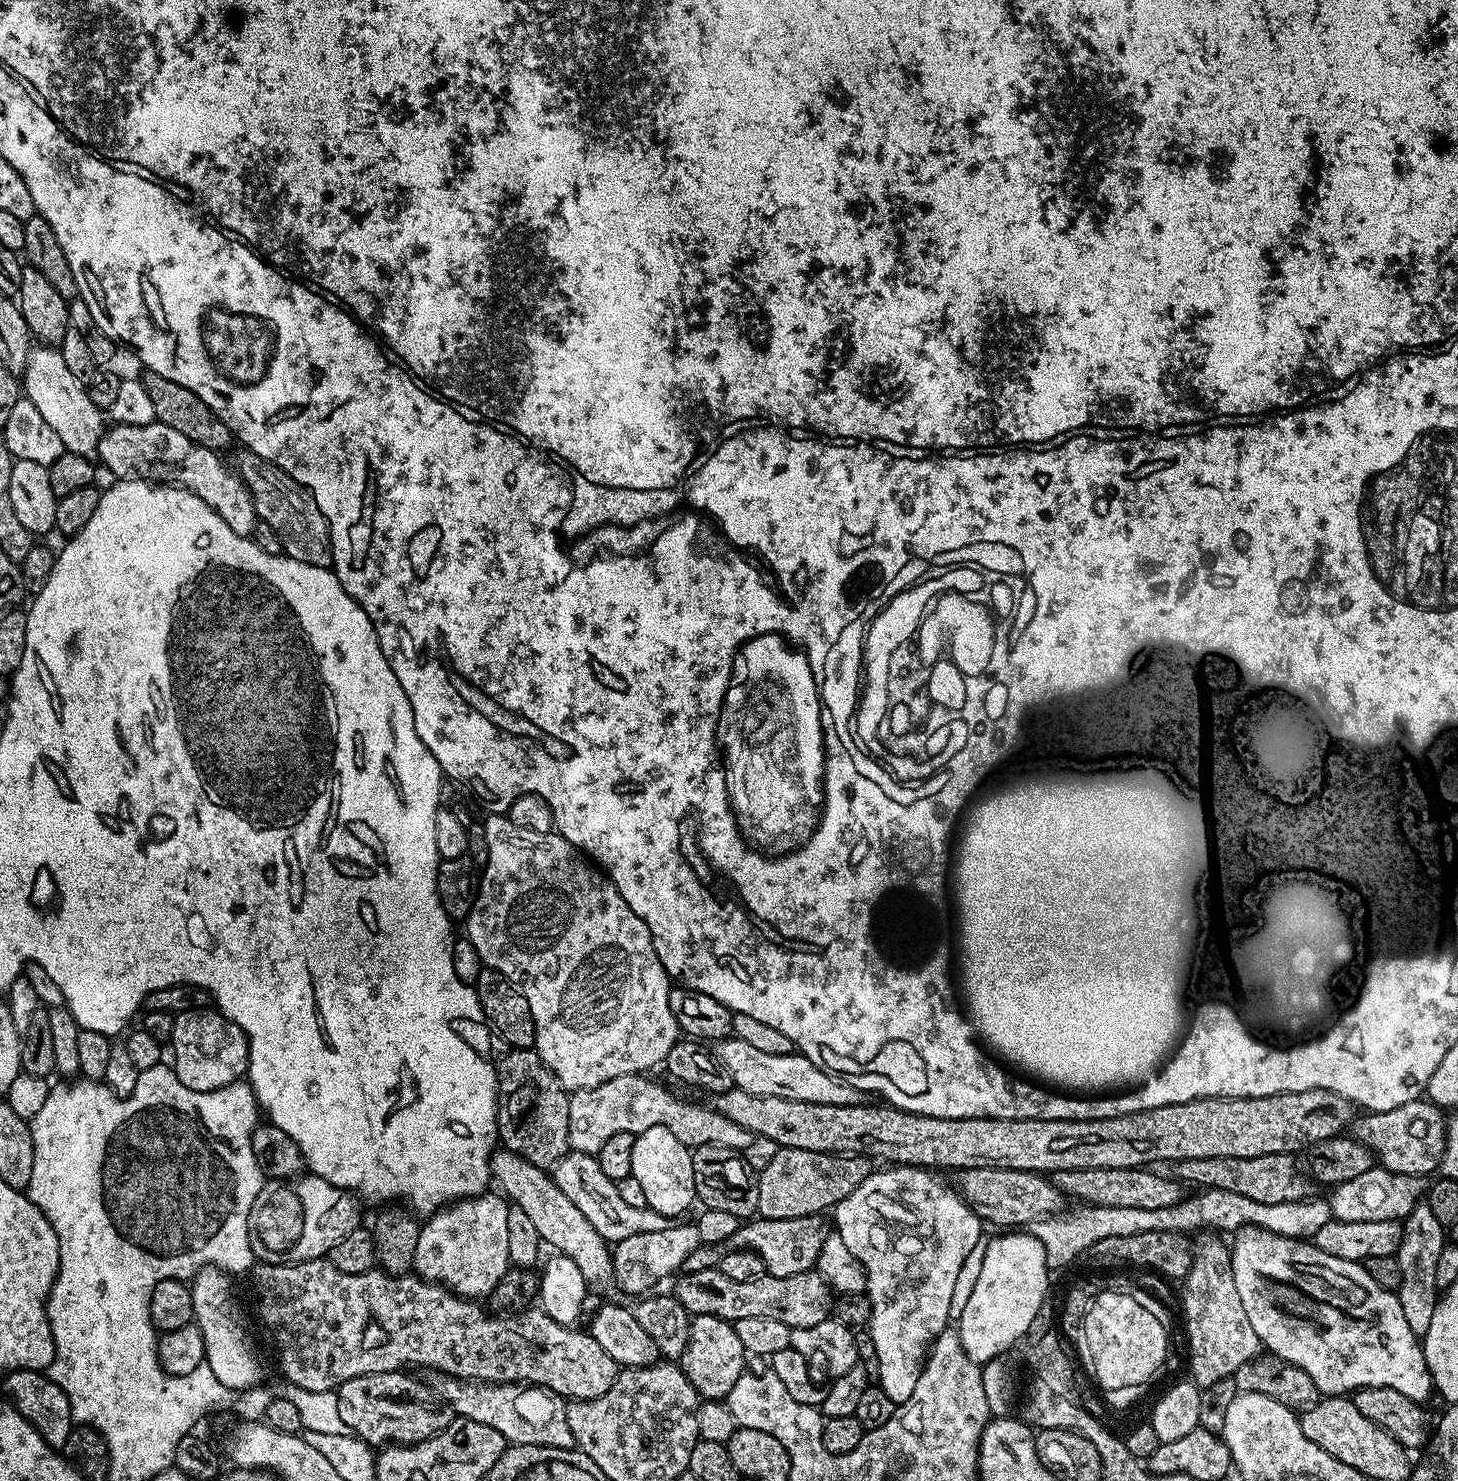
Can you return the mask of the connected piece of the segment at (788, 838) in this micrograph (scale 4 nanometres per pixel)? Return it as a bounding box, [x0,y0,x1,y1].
[716,634,824,854]

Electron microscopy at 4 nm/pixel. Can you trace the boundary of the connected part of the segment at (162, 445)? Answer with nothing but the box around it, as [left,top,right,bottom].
[96,422,258,537]

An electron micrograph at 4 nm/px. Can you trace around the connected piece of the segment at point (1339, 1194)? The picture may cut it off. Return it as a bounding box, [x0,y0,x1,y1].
[1331,1166,1426,1222]

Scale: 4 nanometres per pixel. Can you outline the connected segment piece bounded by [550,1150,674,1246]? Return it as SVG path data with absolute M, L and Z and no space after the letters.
M568 1151L558 1163L553 1164L550 1175L558 1190L586 1214L586 1222L598 1230L598 1234L609 1245L621 1244L626 1238L634 1238L634 1234L650 1234L654 1230L670 1230L673 1226L673 1217L658 1214L653 1208L639 1208L629 1206L618 1194L618 1186L615 1180L606 1178L602 1166L598 1166L595 1155L590 1152Z

